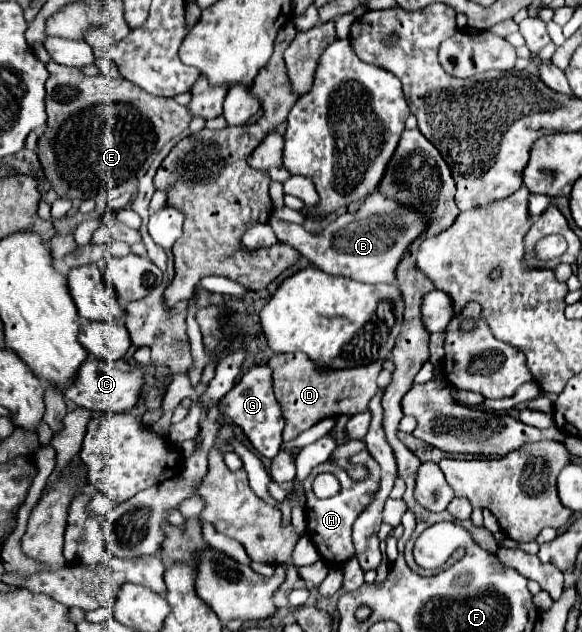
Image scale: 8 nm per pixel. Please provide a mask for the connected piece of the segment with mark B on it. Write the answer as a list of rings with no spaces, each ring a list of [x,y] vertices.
[[[370,194],[356,212],[344,212],[322,234],[310,234],[298,224],[288,224],[272,216],[272,228],[280,242],[290,244],[304,254],[314,266],[328,274],[348,276],[360,282],[396,282],[396,266],[406,254],[408,246],[422,236],[430,226],[430,216],[420,214],[384,194]]]

